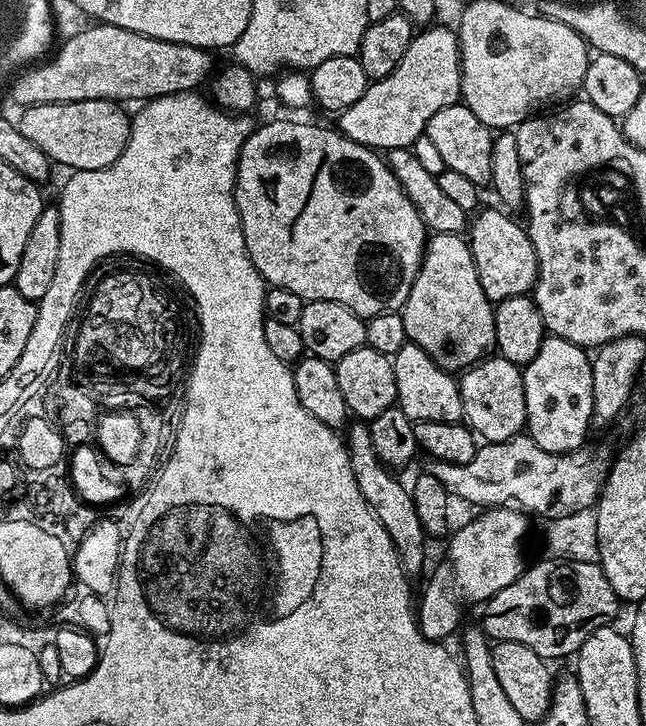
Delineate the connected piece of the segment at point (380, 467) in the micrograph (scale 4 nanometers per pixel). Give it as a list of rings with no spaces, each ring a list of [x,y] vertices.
[[[352,422],[347,425],[346,447],[350,466],[354,470],[354,482],[358,482],[358,490],[362,490],[362,498],[366,498],[368,509],[382,522],[382,526],[390,534],[390,542],[400,555],[400,561],[409,577],[416,575],[424,568],[424,543],[426,537],[422,530],[422,522],[418,522],[418,514],[414,510],[414,498],[409,485],[399,480],[393,469],[387,468],[374,454],[374,442],[370,442],[370,430],[364,422]]]

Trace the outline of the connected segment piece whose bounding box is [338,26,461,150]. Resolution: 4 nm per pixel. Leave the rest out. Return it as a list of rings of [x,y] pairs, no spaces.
[[[436,27],[417,31],[396,69],[386,78],[371,81],[366,94],[362,94],[362,98],[358,98],[354,106],[339,113],[338,130],[343,136],[373,150],[411,148],[413,142],[424,135],[424,127],[428,125],[430,118],[434,118],[434,114],[438,114],[438,110],[442,110],[442,106],[450,106],[461,99],[460,42],[457,33],[453,29],[451,32],[448,28]]]

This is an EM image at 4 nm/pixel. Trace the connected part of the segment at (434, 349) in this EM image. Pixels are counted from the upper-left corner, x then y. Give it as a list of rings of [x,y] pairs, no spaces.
[[[432,232],[414,286],[402,315],[411,343],[422,346],[438,366],[467,370],[485,359],[496,347],[494,304],[486,298],[469,241],[459,232]]]

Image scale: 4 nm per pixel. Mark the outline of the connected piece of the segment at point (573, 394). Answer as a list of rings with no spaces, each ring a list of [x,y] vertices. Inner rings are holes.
[[[545,335],[538,354],[530,363],[523,365],[524,389],[526,390],[526,425],[527,435],[542,450],[547,452],[576,452],[585,447],[584,440],[592,428],[592,362],[589,353],[574,342],[566,342],[562,338]]]

